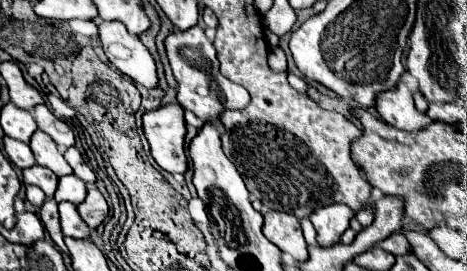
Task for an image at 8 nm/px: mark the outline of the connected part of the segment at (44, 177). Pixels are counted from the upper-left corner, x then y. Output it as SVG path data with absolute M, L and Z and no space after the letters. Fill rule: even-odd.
M35 164L27 170L23 170L23 176L25 176L25 184L35 184L47 194L47 198L53 198L59 178L49 168L43 168L43 166Z

